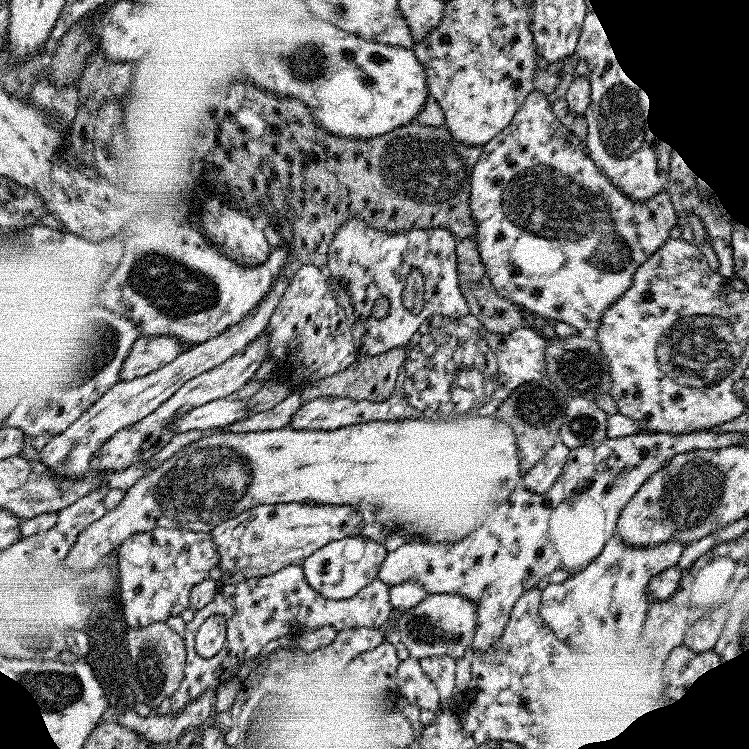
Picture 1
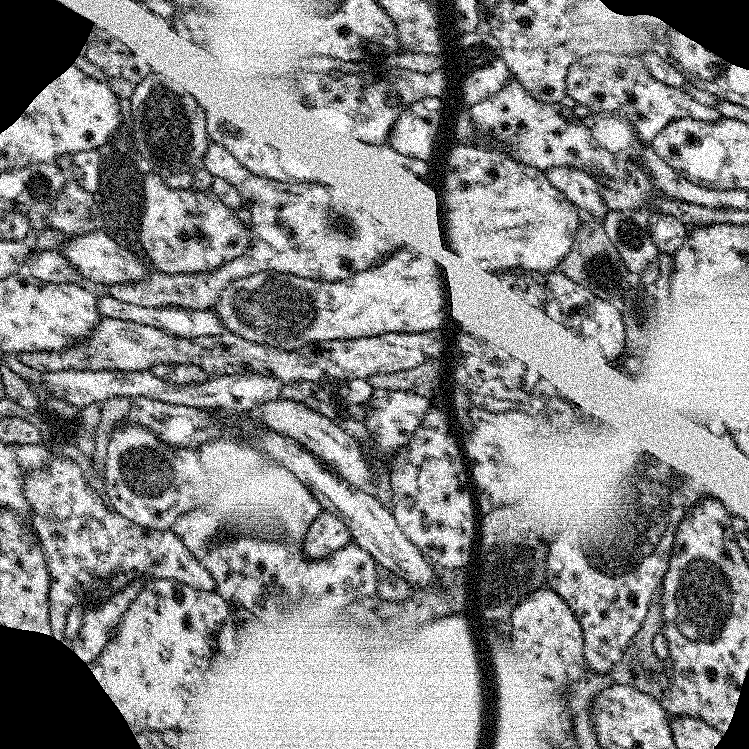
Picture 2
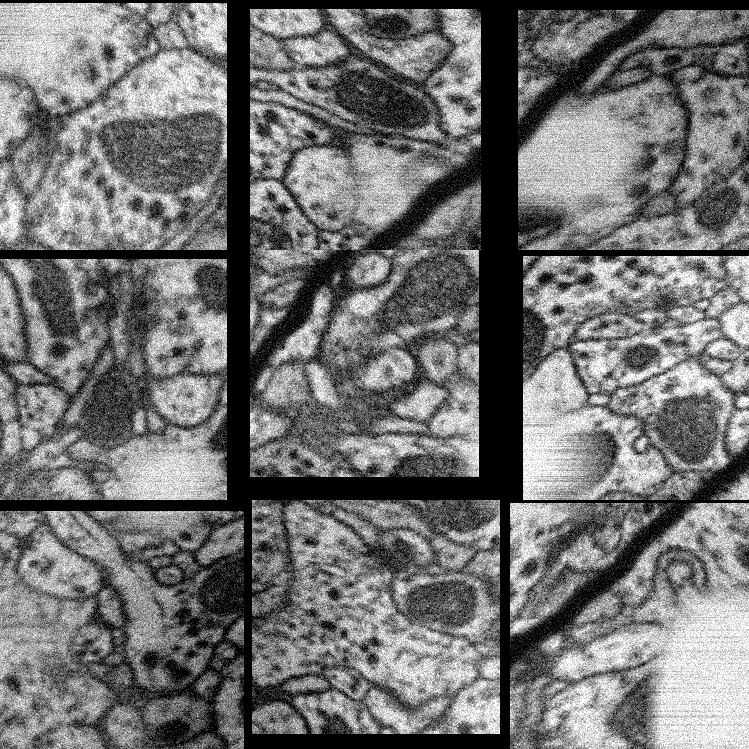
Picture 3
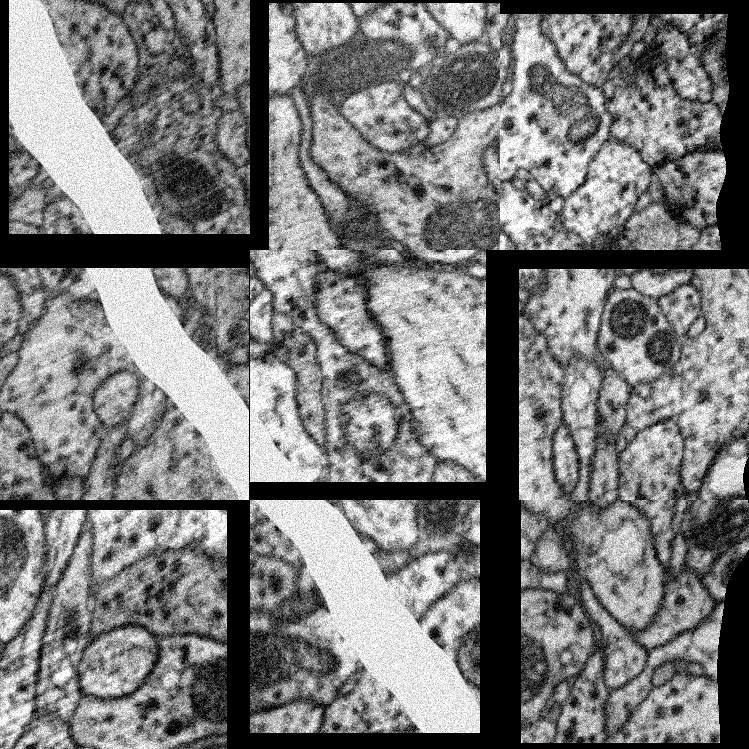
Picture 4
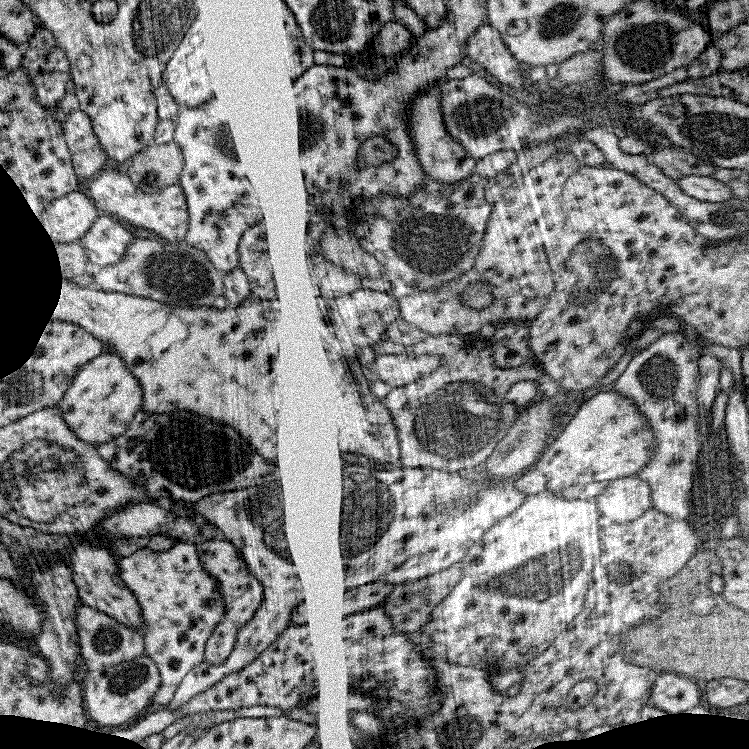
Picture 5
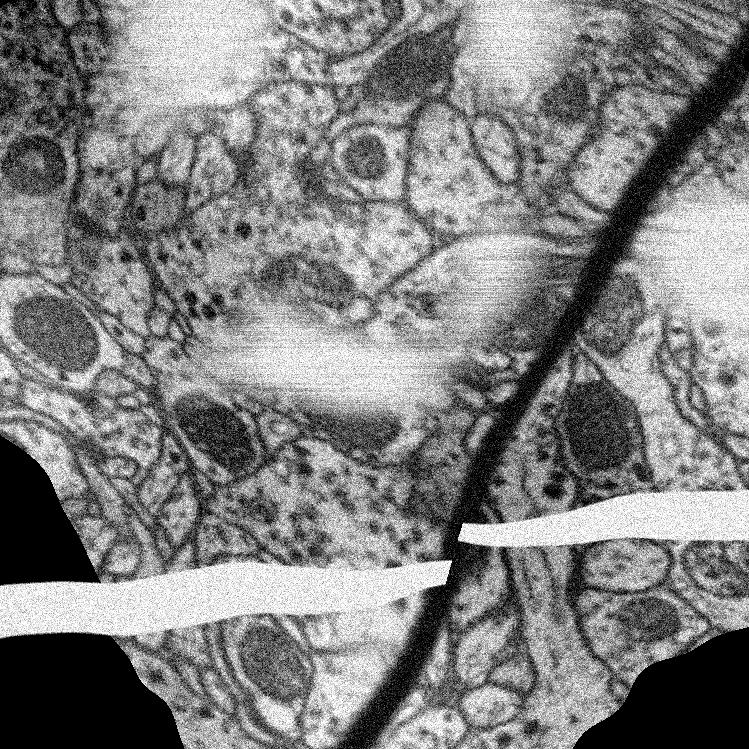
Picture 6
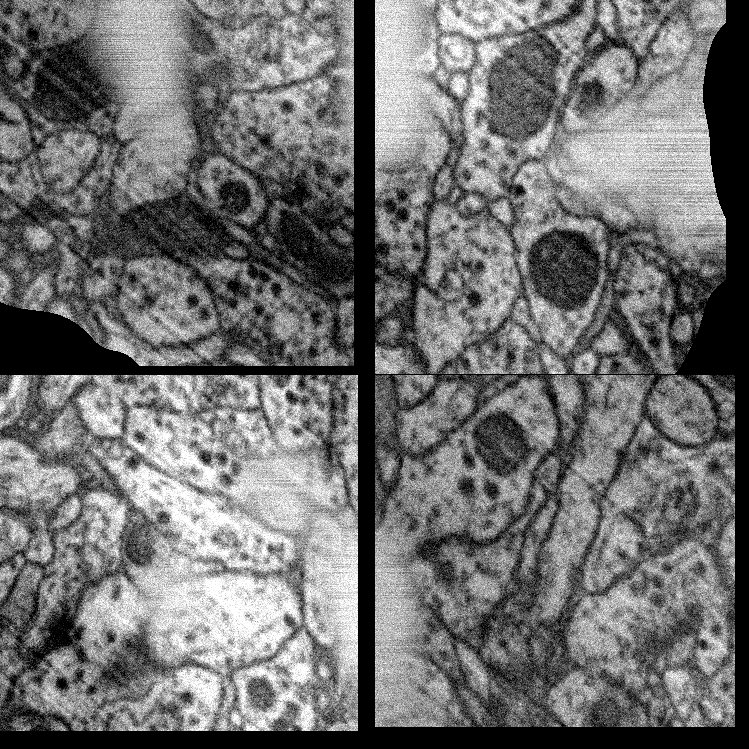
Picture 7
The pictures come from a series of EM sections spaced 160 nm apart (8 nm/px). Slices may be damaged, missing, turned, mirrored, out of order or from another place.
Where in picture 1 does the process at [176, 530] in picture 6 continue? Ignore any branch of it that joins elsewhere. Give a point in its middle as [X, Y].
[439, 624]

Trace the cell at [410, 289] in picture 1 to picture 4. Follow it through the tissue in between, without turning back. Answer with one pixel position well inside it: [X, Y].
[293, 348]

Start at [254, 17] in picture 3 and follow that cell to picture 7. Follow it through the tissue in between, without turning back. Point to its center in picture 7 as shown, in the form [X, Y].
[103, 413]

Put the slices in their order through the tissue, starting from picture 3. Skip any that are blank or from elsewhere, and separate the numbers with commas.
3, 5, 6, 7, 4, 2, 1

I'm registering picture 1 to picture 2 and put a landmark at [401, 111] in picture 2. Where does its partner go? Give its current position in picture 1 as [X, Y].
[319, 599]

